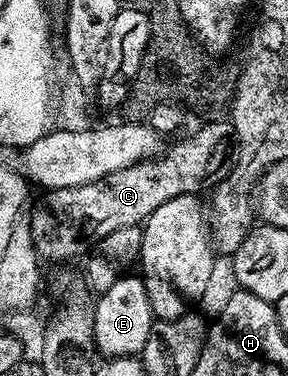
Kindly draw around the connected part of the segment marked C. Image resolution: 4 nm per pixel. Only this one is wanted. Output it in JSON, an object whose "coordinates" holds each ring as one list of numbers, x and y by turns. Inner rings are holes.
{"coordinates":[[205,122,200,126,202,128,194,136,189,136,186,140,181,140,178,144,171,145,170,148,168,145,164,151,148,160,140,160,138,164,132,164,123,170,115,170,101,180,84,184,78,188,52,189,46,195,49,196,45,200,46,209,41,208,34,216,31,216,31,243,36,255,42,261,69,260,72,256,77,256,81,252,81,240,77,236,69,236,72,232,82,232,85,236,93,236,92,238,111,236,115,230,144,225,145,219,155,210,159,210,159,206,163,206,163,202,171,202,171,198,201,194,204,188,206,190,216,188,219,181,226,180,229,176,231,167,231,128,225,122],[48,211,53,215,53,220,57,223,58,230,65,236,49,236]]}

